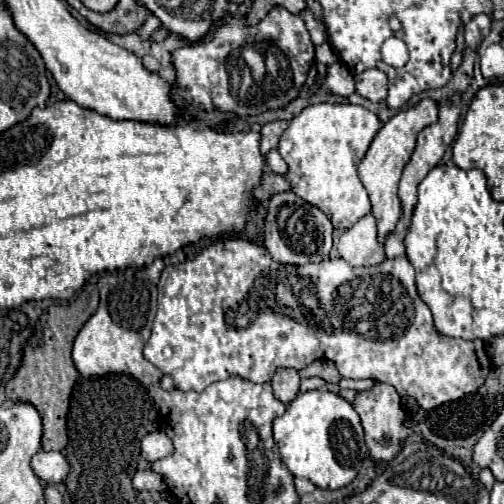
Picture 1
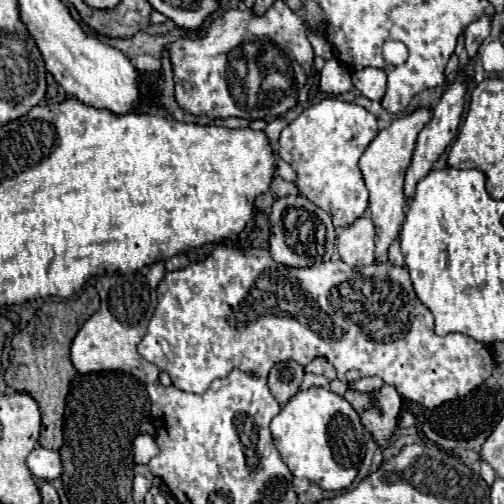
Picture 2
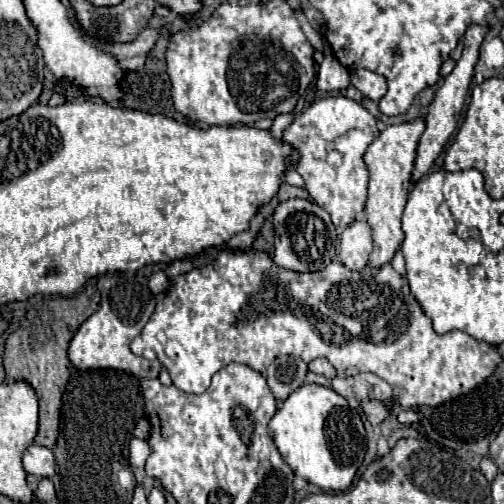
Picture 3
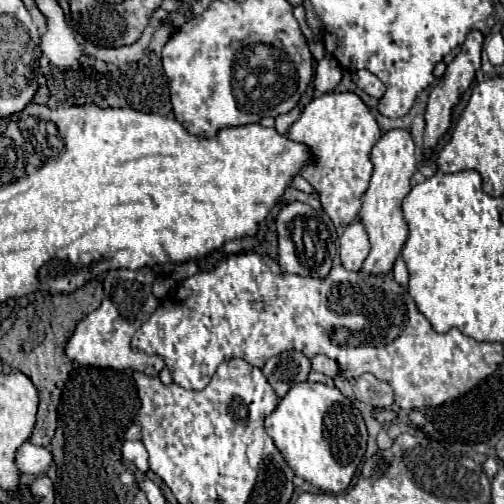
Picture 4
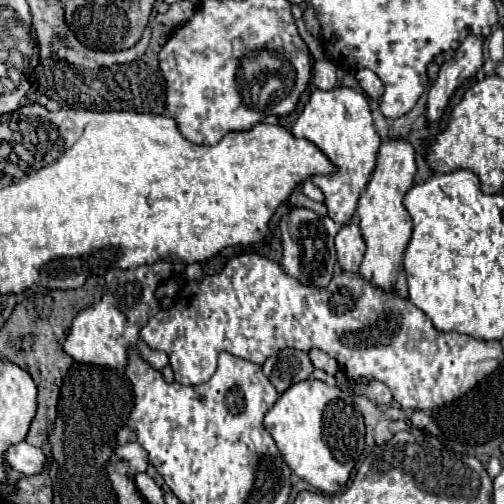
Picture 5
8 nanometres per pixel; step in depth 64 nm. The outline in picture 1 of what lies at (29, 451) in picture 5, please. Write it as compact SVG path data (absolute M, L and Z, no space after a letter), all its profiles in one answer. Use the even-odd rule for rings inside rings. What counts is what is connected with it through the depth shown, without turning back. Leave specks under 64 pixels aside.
M40 450L38 454L32 456L30 466L32 466L34 474L40 480L44 480L46 484L58 484L68 474L68 462L64 460L62 452L44 452L44 450Z

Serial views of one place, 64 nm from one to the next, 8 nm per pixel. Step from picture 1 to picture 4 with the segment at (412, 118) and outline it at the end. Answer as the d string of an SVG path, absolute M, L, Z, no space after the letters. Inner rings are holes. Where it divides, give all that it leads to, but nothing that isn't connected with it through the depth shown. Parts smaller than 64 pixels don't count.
M390 130L386 132L380 142L372 150L374 172L370 178L370 186L362 196L360 208L360 222L364 224L368 238L370 238L370 254L362 264L362 272L368 274L386 274L392 272L396 258L402 254L402 246L408 238L408 226L402 214L402 200L410 192L410 178L416 170L416 146L412 134L406 130Z

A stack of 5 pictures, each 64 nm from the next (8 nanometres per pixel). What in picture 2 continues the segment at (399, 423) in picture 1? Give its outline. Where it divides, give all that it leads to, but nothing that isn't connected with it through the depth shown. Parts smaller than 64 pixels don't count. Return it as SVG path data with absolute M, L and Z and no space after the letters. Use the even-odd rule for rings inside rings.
M392 386L380 388L376 394L376 404L362 414L362 424L366 430L370 430L378 442L388 444L388 438L394 434L394 428L398 424L398 414L402 400L398 392Z

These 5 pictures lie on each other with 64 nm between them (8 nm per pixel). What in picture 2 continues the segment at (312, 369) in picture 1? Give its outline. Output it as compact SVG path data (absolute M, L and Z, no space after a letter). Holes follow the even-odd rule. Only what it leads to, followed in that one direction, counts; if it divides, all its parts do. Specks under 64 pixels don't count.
M314 358L304 370L306 372L312 372L312 374L322 374L328 380L334 380L336 378L335 368L332 368L332 364L328 364L328 360L324 360L324 358Z

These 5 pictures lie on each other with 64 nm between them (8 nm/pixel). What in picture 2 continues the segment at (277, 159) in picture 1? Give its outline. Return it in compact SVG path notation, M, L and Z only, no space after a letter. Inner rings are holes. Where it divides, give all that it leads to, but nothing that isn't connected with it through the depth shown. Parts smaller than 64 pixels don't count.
M278 158L276 166L278 166L278 176L280 178L284 178L286 182L296 182L296 172L290 168L290 164L286 164L282 158Z

